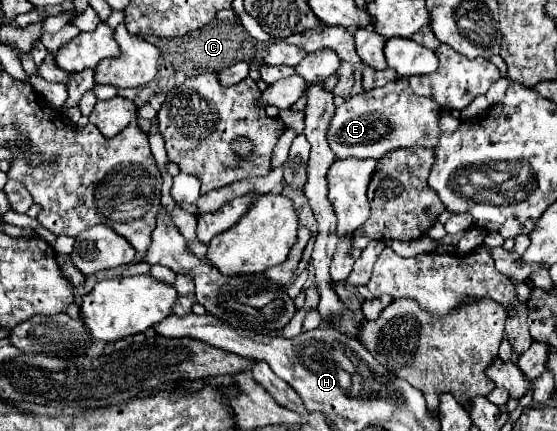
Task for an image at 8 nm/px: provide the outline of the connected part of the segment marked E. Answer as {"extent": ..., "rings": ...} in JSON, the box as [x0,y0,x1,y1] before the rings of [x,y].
{"extent":[326,79,440,159],"rings":[[[406,79],[388,83],[378,89],[362,91],[360,95],[348,97],[334,113],[326,141],[336,159],[380,159],[392,149],[400,147],[436,147],[440,137],[438,127],[438,105],[430,97],[418,97]]]}

